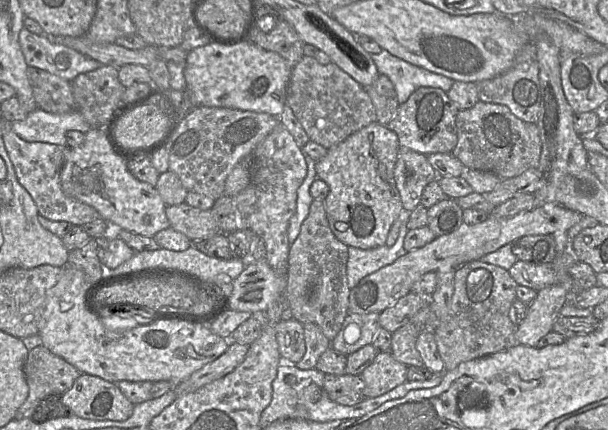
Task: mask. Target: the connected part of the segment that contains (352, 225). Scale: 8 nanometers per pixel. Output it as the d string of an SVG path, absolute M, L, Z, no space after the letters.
M372 122L352 133L316 161L317 178L325 181L329 192L324 208L335 237L348 247L371 249L386 243L392 224L402 212L402 203L394 179L399 152L397 134L386 125Z

